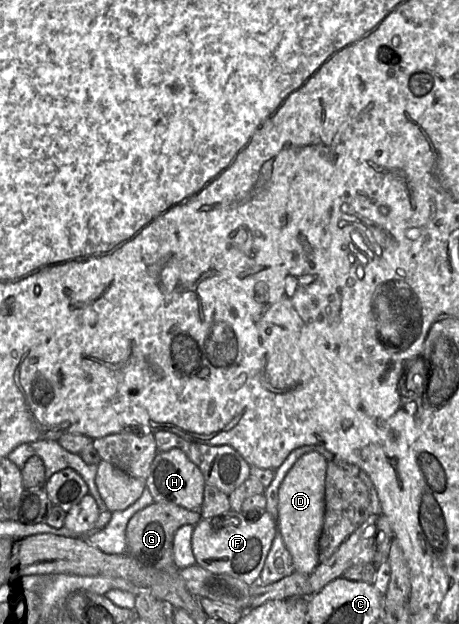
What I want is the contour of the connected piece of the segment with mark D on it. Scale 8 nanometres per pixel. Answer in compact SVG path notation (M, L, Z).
M315 451L302 455L284 477L278 490L277 528L291 554L295 572L310 575L319 561L319 539L324 525L327 461Z

